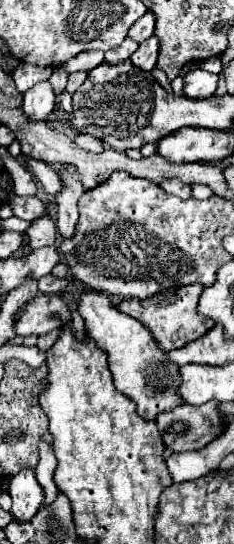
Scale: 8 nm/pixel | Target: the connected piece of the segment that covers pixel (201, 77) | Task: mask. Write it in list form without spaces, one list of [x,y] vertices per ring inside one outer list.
[[[195,69],[183,77],[183,95],[189,99],[207,99],[217,89],[217,75]]]

